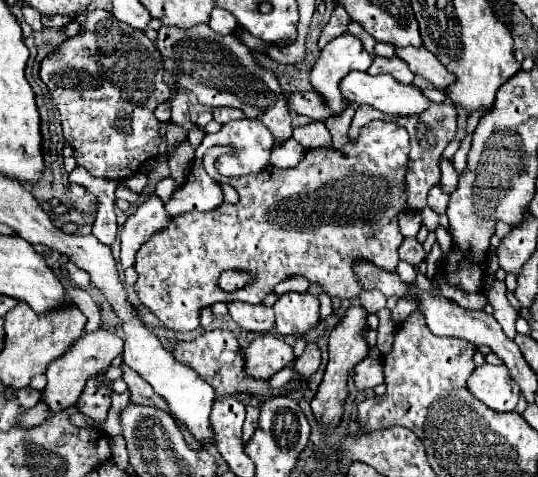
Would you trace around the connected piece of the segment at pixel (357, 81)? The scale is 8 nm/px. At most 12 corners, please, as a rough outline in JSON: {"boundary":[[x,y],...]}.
{"boundary":[[350,72],[340,92],[350,104],[386,114],[418,114],[428,100],[388,74]]}

